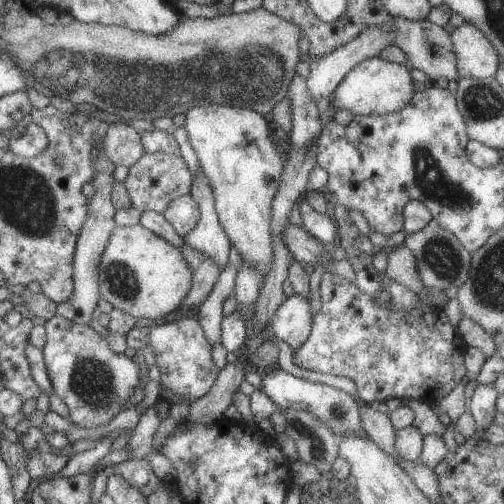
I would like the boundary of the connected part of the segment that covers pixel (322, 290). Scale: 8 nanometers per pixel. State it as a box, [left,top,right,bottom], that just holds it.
[292,272,468,404]

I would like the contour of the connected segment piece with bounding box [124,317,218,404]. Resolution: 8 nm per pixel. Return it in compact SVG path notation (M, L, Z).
M186 317L169 323L161 322L160 325L133 327L124 335L129 348L134 348L139 353L141 348L149 346L155 354L155 369L160 373L161 394L163 389L169 389L183 396L186 404L191 404L213 384L218 371L211 361L212 346L205 338L198 320Z

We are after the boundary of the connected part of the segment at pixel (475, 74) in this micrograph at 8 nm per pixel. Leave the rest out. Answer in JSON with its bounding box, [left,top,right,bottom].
[450,23,497,79]

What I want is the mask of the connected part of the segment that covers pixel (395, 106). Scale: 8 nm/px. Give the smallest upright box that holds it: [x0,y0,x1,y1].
[329,57,415,116]

